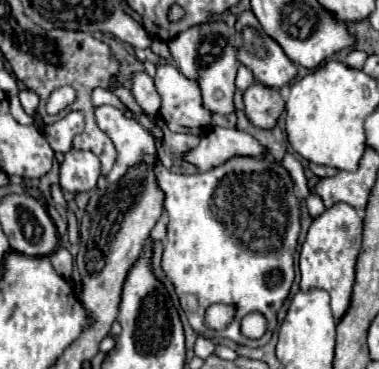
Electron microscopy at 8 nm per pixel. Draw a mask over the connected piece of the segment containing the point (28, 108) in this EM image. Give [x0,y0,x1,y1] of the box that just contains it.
[20,91,38,117]

